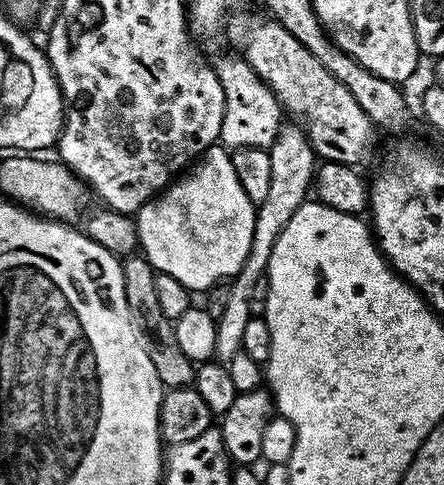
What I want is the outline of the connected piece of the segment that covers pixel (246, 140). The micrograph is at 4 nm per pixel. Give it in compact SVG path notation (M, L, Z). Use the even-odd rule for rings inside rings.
M217 54L210 57L209 63L225 90L225 116L220 136L222 145L231 150L245 146L270 149L283 124L283 111L271 88L242 57Z

